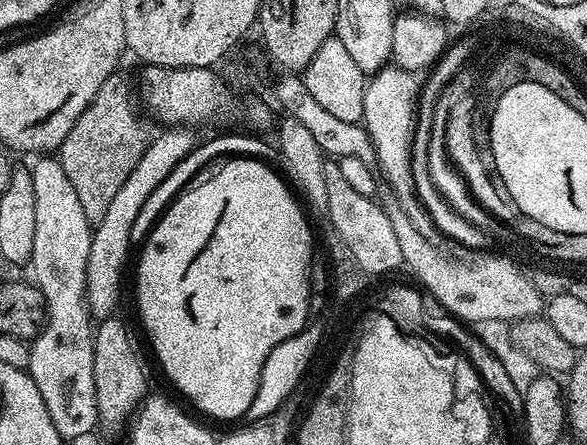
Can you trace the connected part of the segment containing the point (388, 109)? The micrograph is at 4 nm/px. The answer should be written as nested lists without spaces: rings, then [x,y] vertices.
[[[386,64],[365,83],[363,96],[363,125],[373,145],[375,170],[380,181],[389,185],[396,205],[411,220],[420,234],[434,233],[432,220],[417,198],[415,180],[412,179],[412,140],[416,130],[418,95],[422,83],[416,73],[394,64]]]

